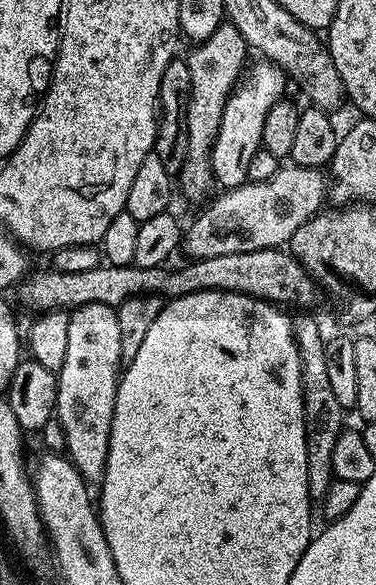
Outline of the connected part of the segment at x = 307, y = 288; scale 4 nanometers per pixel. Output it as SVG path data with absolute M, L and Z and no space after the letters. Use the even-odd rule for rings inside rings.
M269 247L259 251L248 253L224 253L220 257L204 257L187 262L187 267L179 271L169 271L169 266L163 265L144 269L143 267L111 267L100 265L96 269L87 269L85 273L60 273L53 269L27 274L20 283L22 299L31 307L31 312L57 311L59 309L73 309L82 307L86 303L103 303L112 308L118 308L120 304L136 295L157 295L162 297L177 297L179 295L191 295L197 291L231 291L237 295L251 295L254 299L265 299L266 302L275 305L287 305L298 307L294 309L314 309L318 303L320 288L318 283L304 269L301 262L290 254L289 250Z

